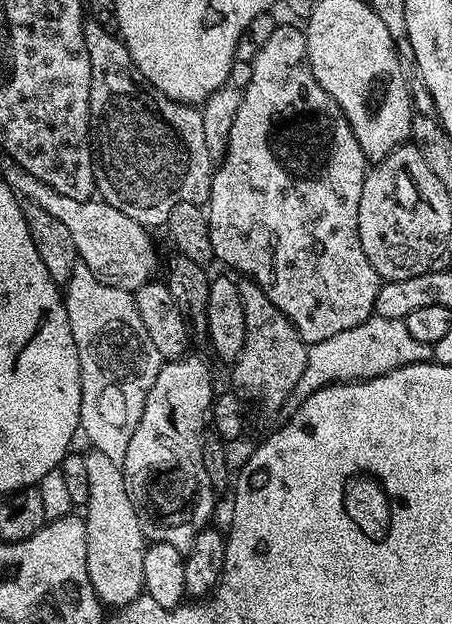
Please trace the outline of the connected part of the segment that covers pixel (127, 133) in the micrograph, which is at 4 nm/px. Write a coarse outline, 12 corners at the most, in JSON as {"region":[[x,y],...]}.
{"region":[[91,18],[96,195],[150,230],[204,205],[200,107]]}

